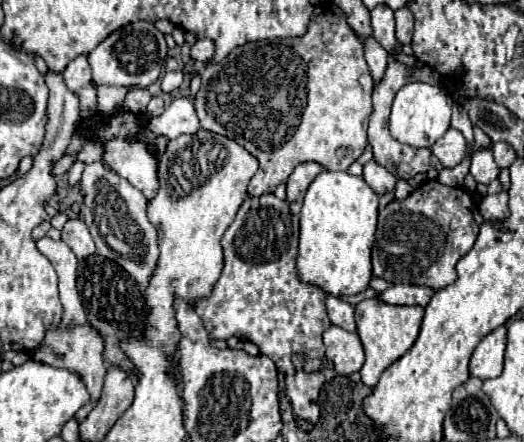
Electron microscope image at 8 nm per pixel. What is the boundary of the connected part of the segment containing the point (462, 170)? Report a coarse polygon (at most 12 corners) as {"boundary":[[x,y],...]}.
{"boundary":[[473,151],[454,168],[439,172],[438,181],[451,187],[462,187],[469,172]]}

